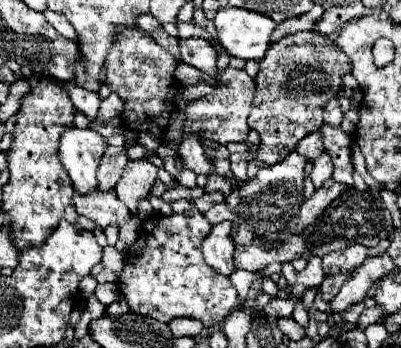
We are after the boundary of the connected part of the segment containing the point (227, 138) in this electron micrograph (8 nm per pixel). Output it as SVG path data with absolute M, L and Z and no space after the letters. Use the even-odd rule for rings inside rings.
M226 67L218 79L220 79L220 87L216 89L214 95L194 99L192 103L186 105L186 109L184 109L184 115L186 115L184 135L204 133L206 139L216 141L220 145L242 143L250 131L246 119L248 119L248 113L252 109L256 83L244 69L234 69L234 67Z

